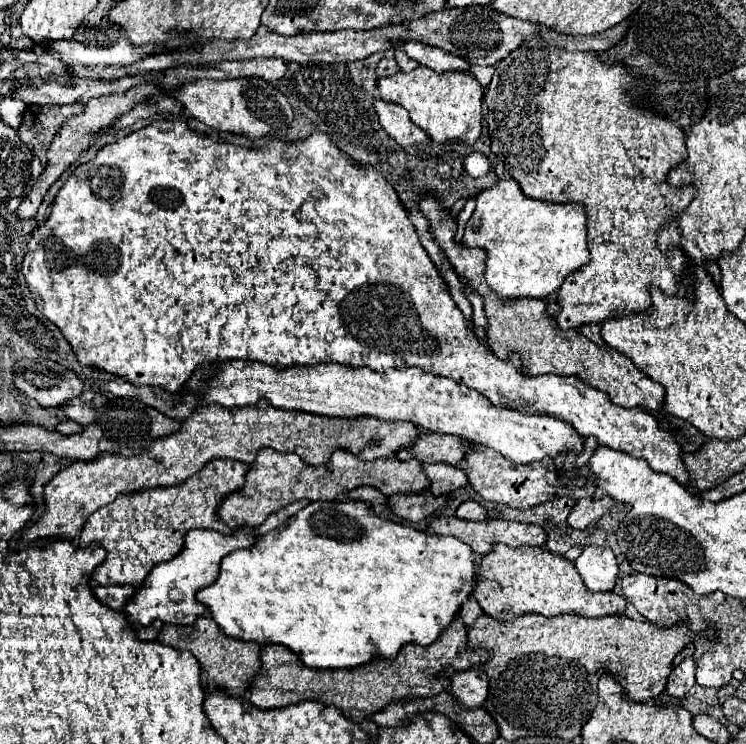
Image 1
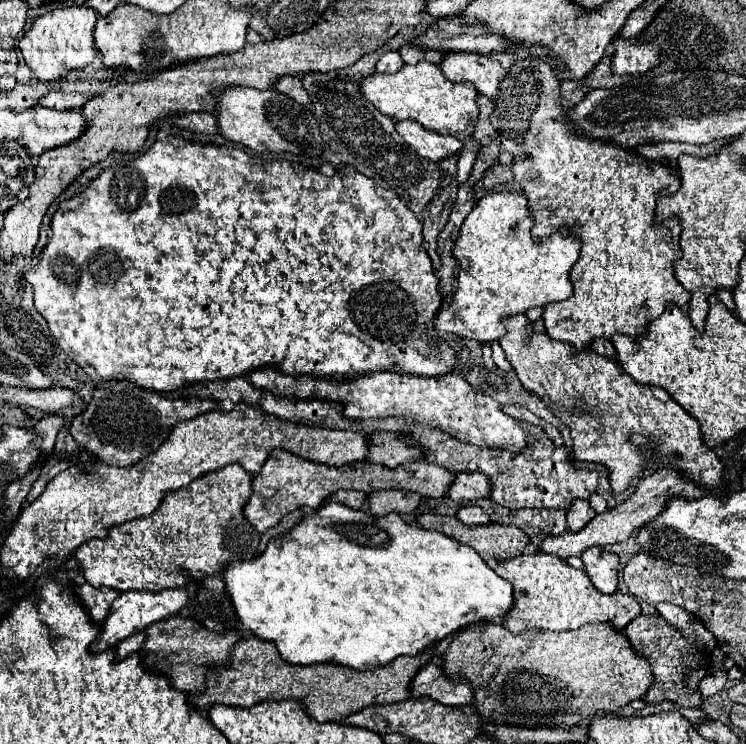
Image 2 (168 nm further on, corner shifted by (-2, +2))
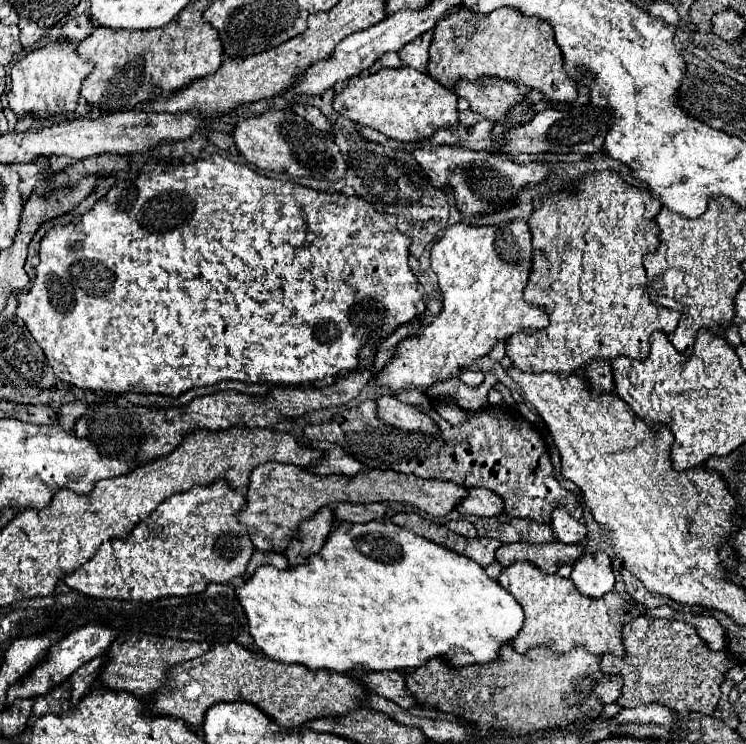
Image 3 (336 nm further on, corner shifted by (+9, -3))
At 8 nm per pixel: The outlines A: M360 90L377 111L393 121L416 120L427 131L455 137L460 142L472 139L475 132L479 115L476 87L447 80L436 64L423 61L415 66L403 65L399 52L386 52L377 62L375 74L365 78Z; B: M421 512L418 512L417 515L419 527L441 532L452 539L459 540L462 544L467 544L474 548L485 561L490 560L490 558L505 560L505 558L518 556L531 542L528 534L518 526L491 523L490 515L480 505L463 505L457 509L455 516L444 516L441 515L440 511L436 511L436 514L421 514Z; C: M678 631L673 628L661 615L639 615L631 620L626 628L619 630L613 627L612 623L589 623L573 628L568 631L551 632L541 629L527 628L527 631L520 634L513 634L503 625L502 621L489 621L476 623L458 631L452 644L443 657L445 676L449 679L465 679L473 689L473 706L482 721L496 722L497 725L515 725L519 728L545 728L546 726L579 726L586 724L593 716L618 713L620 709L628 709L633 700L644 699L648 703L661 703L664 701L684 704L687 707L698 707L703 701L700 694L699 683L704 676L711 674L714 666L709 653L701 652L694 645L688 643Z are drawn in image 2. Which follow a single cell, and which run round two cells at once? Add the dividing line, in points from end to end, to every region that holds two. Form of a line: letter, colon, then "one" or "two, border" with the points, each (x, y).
A: two, border (402, 64), (393, 73), (375, 73)
B: two, border (455, 515), (458, 519), (468, 524), (490, 523)
C: two, border (623, 628), (628, 642), (648, 660), (651, 668), (652, 681), (648, 685), (643, 697)

